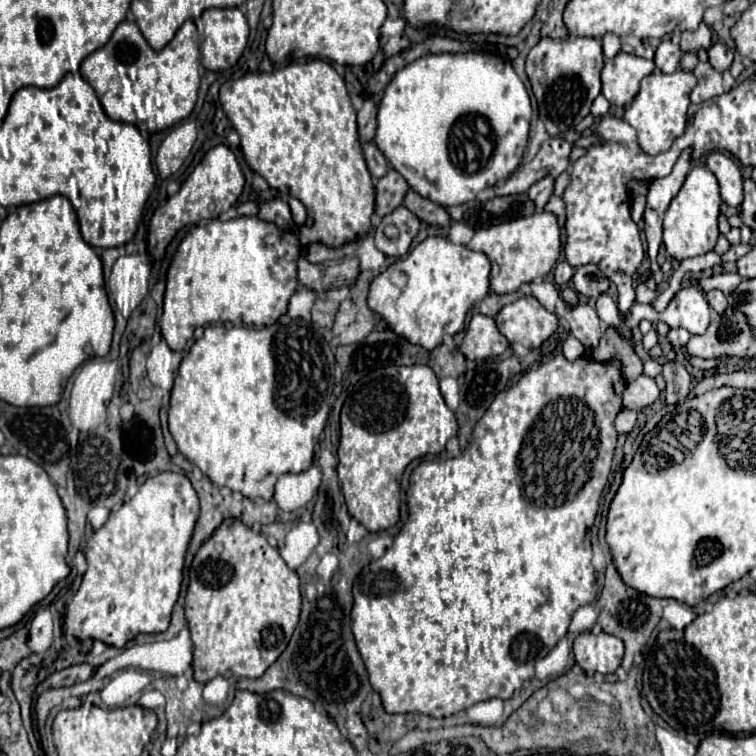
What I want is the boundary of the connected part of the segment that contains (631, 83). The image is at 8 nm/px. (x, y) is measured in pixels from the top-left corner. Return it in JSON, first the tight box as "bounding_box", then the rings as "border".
{"bounding_box":[602,53,654,107],"border":[[[618,53],[606,61],[602,69],[602,95],[610,105],[626,107],[634,101],[640,81],[654,71],[654,61],[646,61],[632,53]]]}

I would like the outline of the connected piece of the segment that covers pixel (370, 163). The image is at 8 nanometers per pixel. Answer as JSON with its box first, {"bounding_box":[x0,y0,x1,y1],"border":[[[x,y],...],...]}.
{"bounding_box":[362,143,386,179],"border":[[[370,143],[370,145],[362,145],[362,149],[364,149],[364,159],[366,159],[366,167],[368,167],[368,171],[370,171],[370,175],[372,175],[372,179],[380,179],[380,177],[384,177],[386,175],[386,159],[384,159],[384,155]]]}

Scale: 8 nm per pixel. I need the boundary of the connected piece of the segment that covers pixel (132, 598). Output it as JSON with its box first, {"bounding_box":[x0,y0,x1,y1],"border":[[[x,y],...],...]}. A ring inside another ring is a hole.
{"bounding_box":[64,471,200,647],"border":[[[162,471],[140,487],[140,491],[126,501],[118,511],[110,515],[110,519],[96,529],[92,539],[86,545],[86,561],[88,569],[82,577],[80,589],[72,597],[66,607],[64,617],[64,633],[74,635],[76,639],[100,639],[106,645],[124,647],[140,633],[162,633],[168,629],[172,609],[180,595],[184,557],[194,533],[194,525],[200,513],[198,495],[184,473]]]}

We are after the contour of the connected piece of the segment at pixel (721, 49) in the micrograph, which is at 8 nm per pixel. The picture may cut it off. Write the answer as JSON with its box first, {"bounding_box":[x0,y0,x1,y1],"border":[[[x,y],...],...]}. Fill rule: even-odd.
{"bounding_box":[708,41,734,71],"border":[[[722,41],[714,43],[708,51],[708,57],[710,57],[710,65],[714,65],[714,69],[718,71],[726,71],[730,65],[732,65],[732,59],[734,59],[734,53],[730,47],[726,47]]]}

